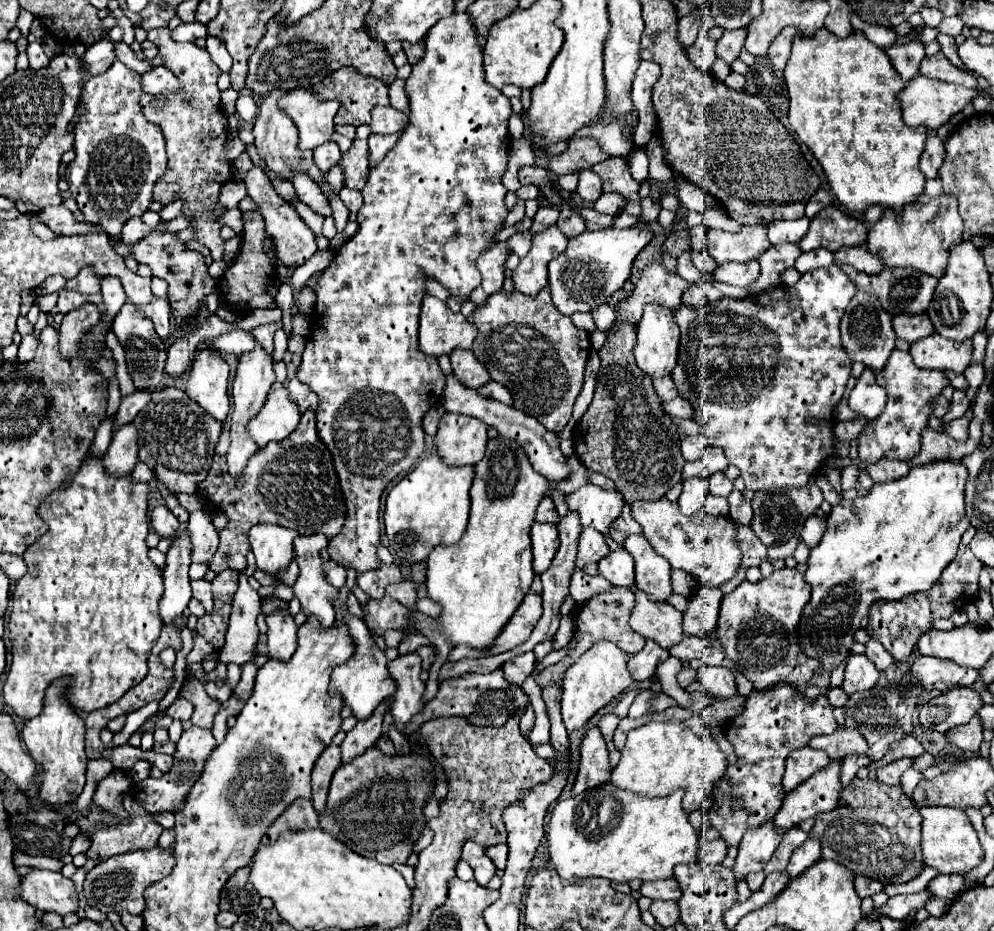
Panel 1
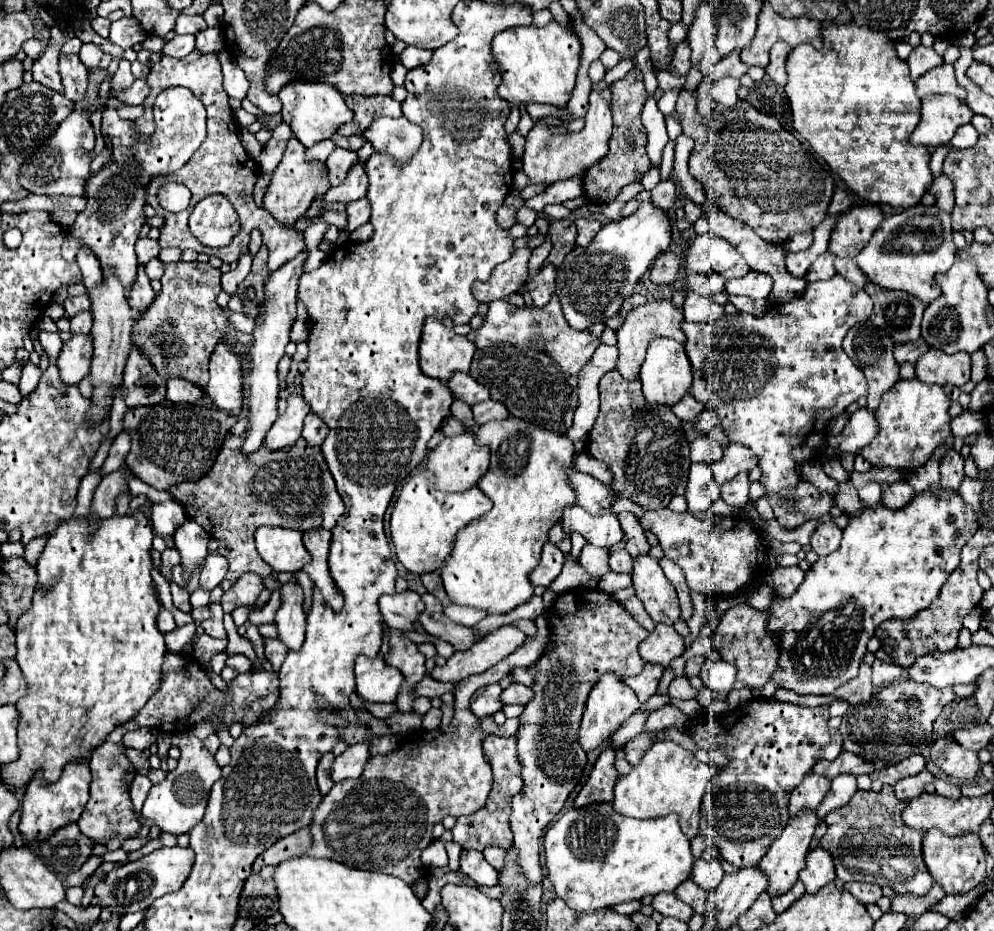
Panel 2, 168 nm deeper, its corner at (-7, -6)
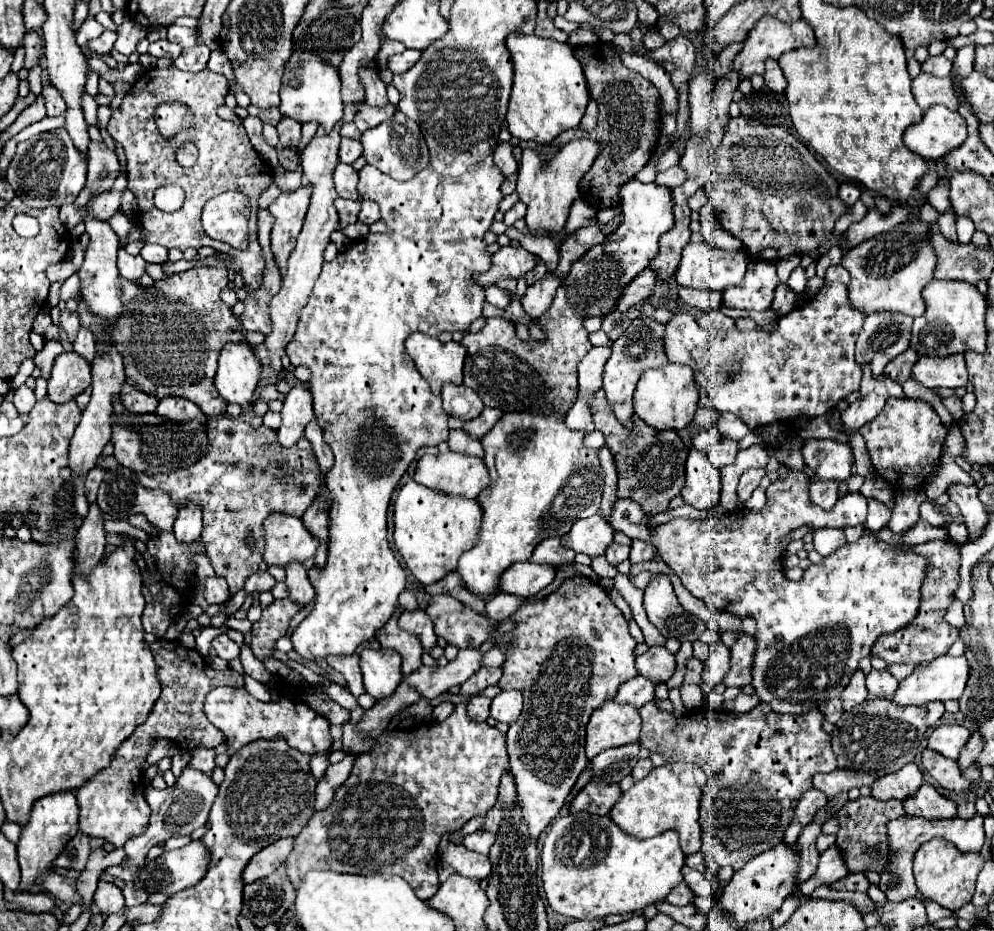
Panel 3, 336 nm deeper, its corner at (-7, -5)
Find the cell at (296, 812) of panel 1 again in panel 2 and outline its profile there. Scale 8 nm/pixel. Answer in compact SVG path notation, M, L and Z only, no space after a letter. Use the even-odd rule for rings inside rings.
M305 827L293 835L279 839L273 847L269 847L265 853L261 853L253 863L253 871L261 871L261 867L265 867L265 865L279 865L287 859L299 857L309 847L311 847L311 833L309 833L309 827Z

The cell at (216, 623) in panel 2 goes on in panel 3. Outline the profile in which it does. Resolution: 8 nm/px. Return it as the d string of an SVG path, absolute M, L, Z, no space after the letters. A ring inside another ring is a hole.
M219 634L217 638L213 638L211 646L217 650L217 656L223 660L239 658L239 646L227 634Z

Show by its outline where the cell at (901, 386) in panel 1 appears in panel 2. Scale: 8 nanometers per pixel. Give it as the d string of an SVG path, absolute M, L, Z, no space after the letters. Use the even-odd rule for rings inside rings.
M899 379L899 383L881 397L881 405L875 411L879 433L867 447L861 449L859 455L875 467L913 471L925 465L933 451L951 435L949 405L951 403L943 387L927 385L919 379Z

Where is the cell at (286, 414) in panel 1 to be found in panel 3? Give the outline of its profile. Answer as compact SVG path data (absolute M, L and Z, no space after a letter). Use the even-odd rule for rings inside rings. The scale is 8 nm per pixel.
M297 384L289 390L283 410L281 410L283 424L277 430L277 440L281 446L293 446L301 436L305 426L315 418L313 416L313 406L311 406L311 392Z

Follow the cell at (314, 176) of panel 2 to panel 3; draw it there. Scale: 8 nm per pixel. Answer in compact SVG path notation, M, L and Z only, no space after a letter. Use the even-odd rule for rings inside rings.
M307 184L293 192L281 192L279 198L267 208L275 218L271 232L271 248L275 252L281 270L287 264L287 258L295 246L295 238L301 230L305 210L309 206L309 196L311 196L311 186Z

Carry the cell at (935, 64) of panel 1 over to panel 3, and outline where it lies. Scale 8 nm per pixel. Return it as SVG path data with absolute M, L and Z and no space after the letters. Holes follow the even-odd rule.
M921 72L917 78L913 78L913 96L917 100L917 104L927 110L933 104L945 104L951 110L959 108L959 100L951 88L951 78L937 78L931 74Z

